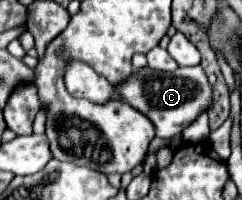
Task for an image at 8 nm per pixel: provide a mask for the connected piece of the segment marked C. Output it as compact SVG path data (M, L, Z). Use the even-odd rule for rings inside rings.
M201 65L197 67L179 67L173 73L161 73L151 67L145 67L133 73L129 79L119 83L119 95L123 101L133 105L137 111L147 115L157 131L157 137L171 139L189 127L203 111L213 105L213 87L207 81L207 75Z

